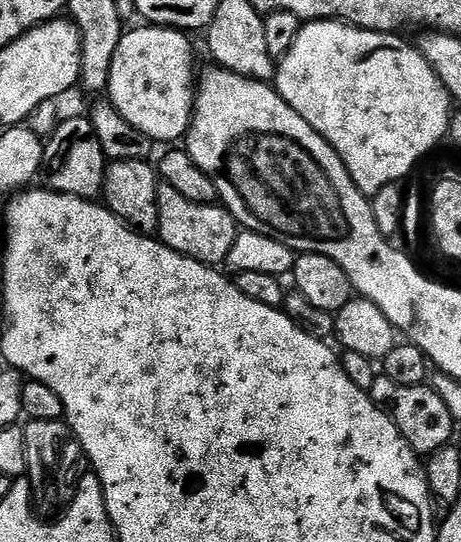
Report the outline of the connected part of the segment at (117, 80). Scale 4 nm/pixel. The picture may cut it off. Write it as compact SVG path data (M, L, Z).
M141 25L136 27L135 30L127 29L123 33L120 40L120 48L116 48L116 56L112 56L112 72L108 76L108 100L114 105L116 112L120 112L120 116L124 116L124 120L128 120L128 124L132 124L132 128L144 132L144 136L148 136L156 144L162 144L162 142L170 142L166 144L178 144L190 133L190 120L194 116L196 73L194 74L194 46L190 43L191 35L181 30L171 30L169 26Z

